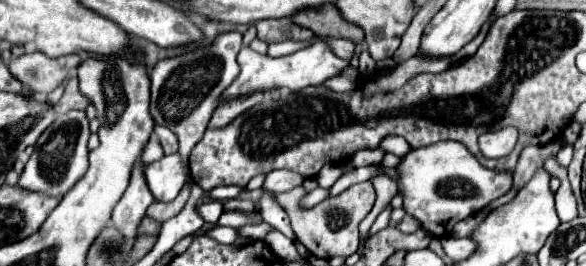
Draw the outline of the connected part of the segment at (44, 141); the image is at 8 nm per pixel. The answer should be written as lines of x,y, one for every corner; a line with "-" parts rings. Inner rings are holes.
74,109
64,115
58,115
54,123
36,141
34,153
28,159
24,171
20,173
18,185
28,191
40,191
40,193
64,197
88,169
88,147
86,147
88,137
90,137
90,129
84,111

